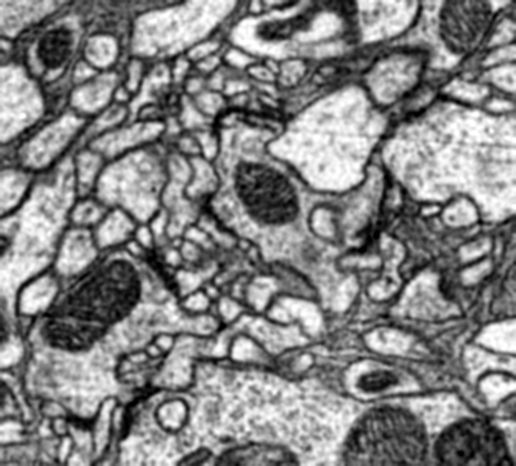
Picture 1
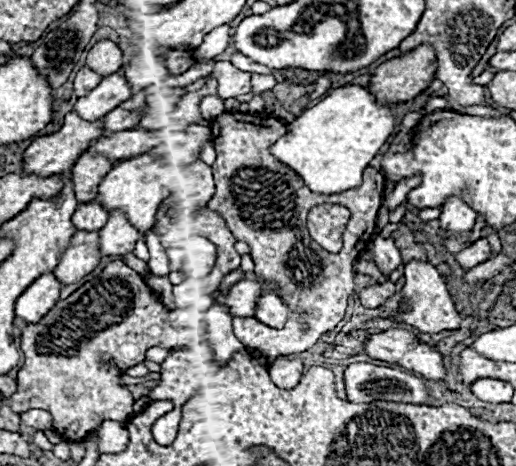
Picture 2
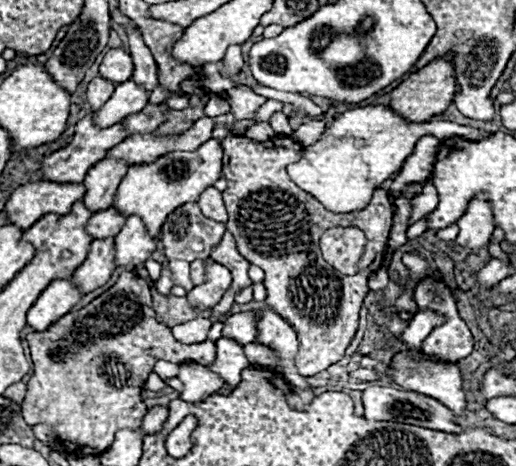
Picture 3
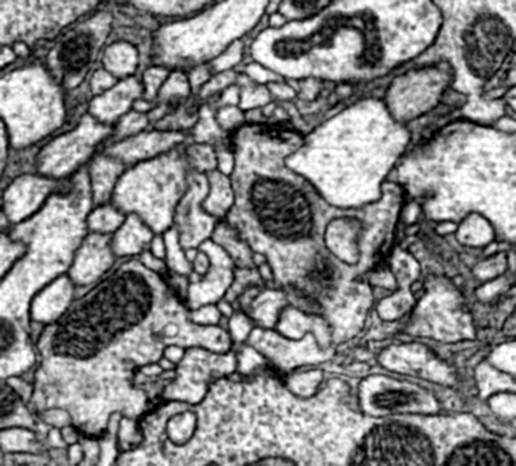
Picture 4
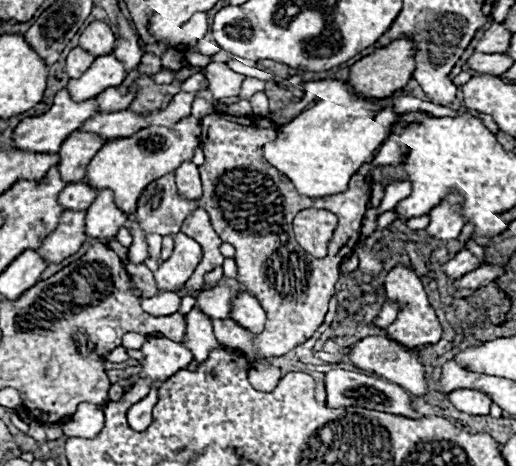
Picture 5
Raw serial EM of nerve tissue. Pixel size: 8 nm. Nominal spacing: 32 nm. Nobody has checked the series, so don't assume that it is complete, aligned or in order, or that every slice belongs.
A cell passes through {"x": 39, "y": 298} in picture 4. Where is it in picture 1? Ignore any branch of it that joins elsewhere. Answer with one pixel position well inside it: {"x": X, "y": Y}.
{"x": 37, "y": 297}

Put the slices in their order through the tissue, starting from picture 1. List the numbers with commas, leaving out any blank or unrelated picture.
1, 4, 2, 5, 3

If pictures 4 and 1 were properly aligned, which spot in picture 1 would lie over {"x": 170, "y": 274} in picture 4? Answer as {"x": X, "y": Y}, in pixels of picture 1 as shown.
{"x": 157, "y": 262}

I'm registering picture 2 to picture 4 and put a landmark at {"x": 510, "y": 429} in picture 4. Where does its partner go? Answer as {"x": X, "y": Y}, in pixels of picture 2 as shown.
{"x": 492, "y": 417}

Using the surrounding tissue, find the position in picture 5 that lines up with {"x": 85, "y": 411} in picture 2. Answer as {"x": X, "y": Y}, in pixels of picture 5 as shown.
{"x": 60, "y": 392}

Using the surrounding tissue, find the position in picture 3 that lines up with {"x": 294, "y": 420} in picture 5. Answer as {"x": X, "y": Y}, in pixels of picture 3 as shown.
{"x": 331, "y": 439}

